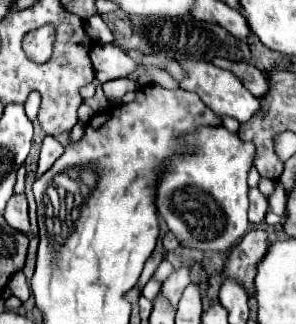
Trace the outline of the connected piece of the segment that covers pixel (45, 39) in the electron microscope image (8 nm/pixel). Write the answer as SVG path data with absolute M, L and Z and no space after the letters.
M43 25L35 31L29 31L23 37L23 51L35 63L45 63L51 57L55 39L55 25Z

